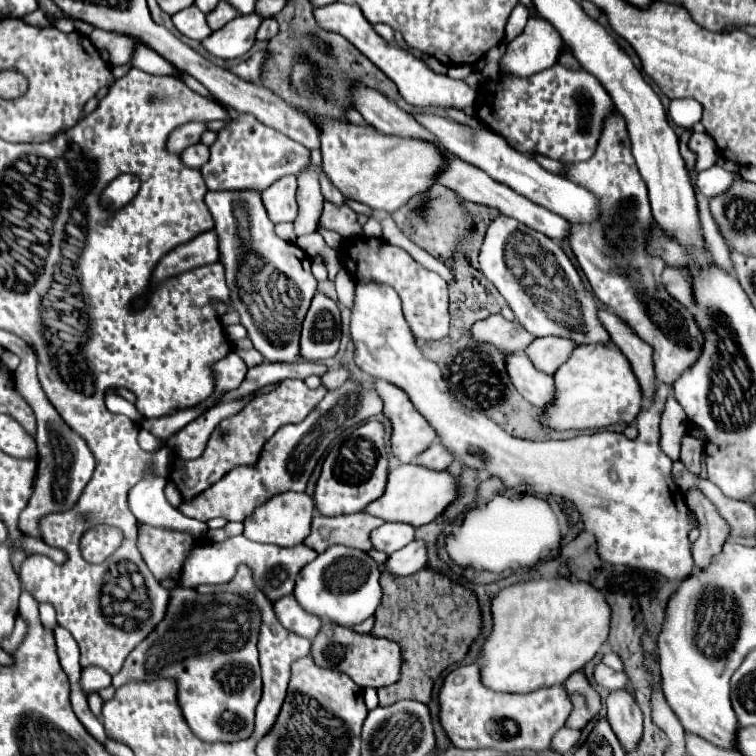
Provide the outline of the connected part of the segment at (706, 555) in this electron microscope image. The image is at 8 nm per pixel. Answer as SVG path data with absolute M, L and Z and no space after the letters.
M709 503L697 505L693 511L699 521L701 537L693 543L691 551L695 559L695 571L701 571L707 565L711 565L713 557L721 553L721 547L729 535L729 525L719 517L715 507Z

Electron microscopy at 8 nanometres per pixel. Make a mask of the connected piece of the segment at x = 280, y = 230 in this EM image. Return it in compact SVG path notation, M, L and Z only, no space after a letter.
M281 223L281 225L275 225L275 233L285 239L287 243L295 243L295 231L293 231L293 223Z

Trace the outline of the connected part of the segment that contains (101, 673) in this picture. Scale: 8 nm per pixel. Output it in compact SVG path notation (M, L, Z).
M85 667L81 673L81 687L85 693L101 691L103 687L111 685L111 675L99 667Z

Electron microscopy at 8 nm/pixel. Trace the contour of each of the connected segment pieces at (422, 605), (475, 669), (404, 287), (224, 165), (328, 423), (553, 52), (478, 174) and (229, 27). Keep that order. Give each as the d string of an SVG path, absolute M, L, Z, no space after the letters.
M429 567L407 577L395 577L385 571L381 575L381 587L383 601L375 611L377 621L371 633L399 643L403 655L411 655L411 661L403 663L401 679L395 685L379 689L379 705L391 705L401 699L429 703L437 677L449 665L461 663L475 637L481 633L483 623L477 595L469 587Z
M461 665L453 669L441 687L439 693L439 719L449 735L451 743L459 749L483 749L493 747L499 751L517 751L549 749L551 737L565 727L567 717L573 711L573 703L565 685L553 685L537 689L531 693L497 693L483 685L481 665Z
M353 237L345 239L341 247L341 257L345 269L355 281L385 283L395 287L403 301L403 315L417 339L443 339L449 333L449 311L447 311L447 283L437 273L419 265L407 251L393 247L383 239L373 237Z
M239 115L235 121L227 121L225 129L219 131L217 141L211 145L211 159L201 167L205 185L211 191L231 189L255 189L263 191L271 183L285 175L299 175L311 165L310 151L303 145L291 145L291 139L275 129L263 125L251 115Z
M345 381L339 389L327 391L327 397L317 405L305 421L297 425L281 427L263 447L259 461L253 467L237 467L227 473L221 481L217 481L211 489L199 493L199 497L191 501L182 501L179 510L185 516L199 521L209 521L215 517L223 517L227 521L245 521L259 505L267 503L273 495L285 491L305 491L307 481L329 447L329 443L339 437L345 429L359 425L383 411L383 399L375 393L375 389L363 387L355 381Z
M531 17L523 33L507 43L501 59L501 69L519 77L549 69L563 53L561 35L553 35L553 27L537 17Z
M441 149L441 151L445 153L445 159L447 159L447 169L445 169L445 171L439 175L439 179L437 179L441 185L445 185L447 189L455 191L455 193L457 193L461 199L465 199L465 201L473 201L473 203L481 203L481 205L487 205L487 207L495 207L495 209L499 209L501 213L505 213L505 215L509 215L509 217L515 217L517 221L529 225L531 229L535 229L535 231L539 231L539 233L543 233L543 235L547 235L547 237L551 237L551 239L567 241L567 237L569 237L569 223L567 223L563 217L559 217L559 215L555 215L555 213L543 209L541 205L531 203L529 199L525 199L523 195L515 193L515 191L509 189L507 185L501 185L501 183L493 181L493 179L491 179L487 173L483 173L481 169L477 169L477 167L465 163L465 161L457 159L457 157L453 157L449 151L445 151L445 149Z
M249 13L249 15L239 15L233 21L229 21L223 29L211 33L203 45L205 49L221 59L235 59L245 55L253 43L255 43L255 33L261 25L263 17L259 13Z

